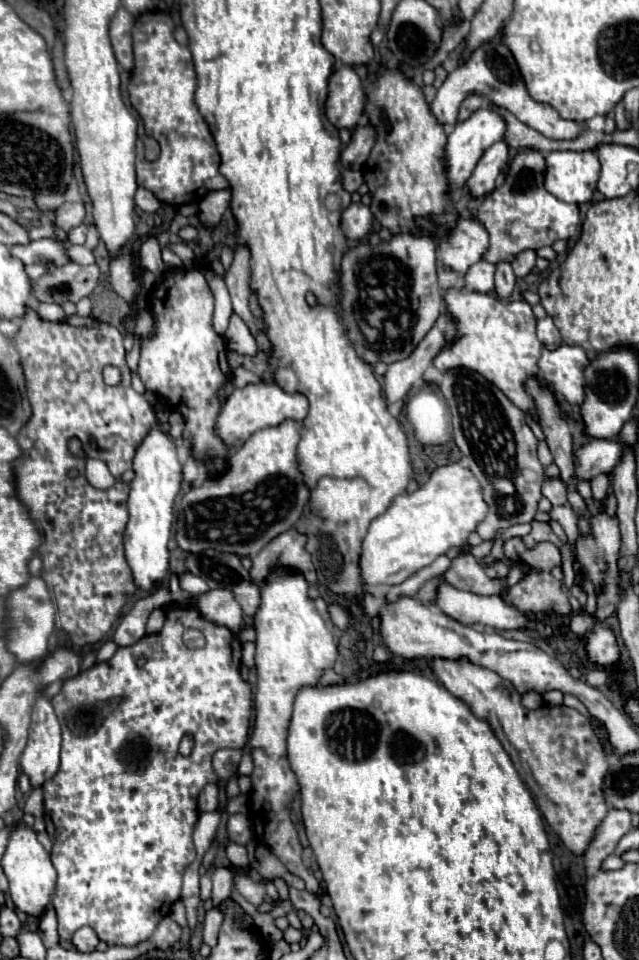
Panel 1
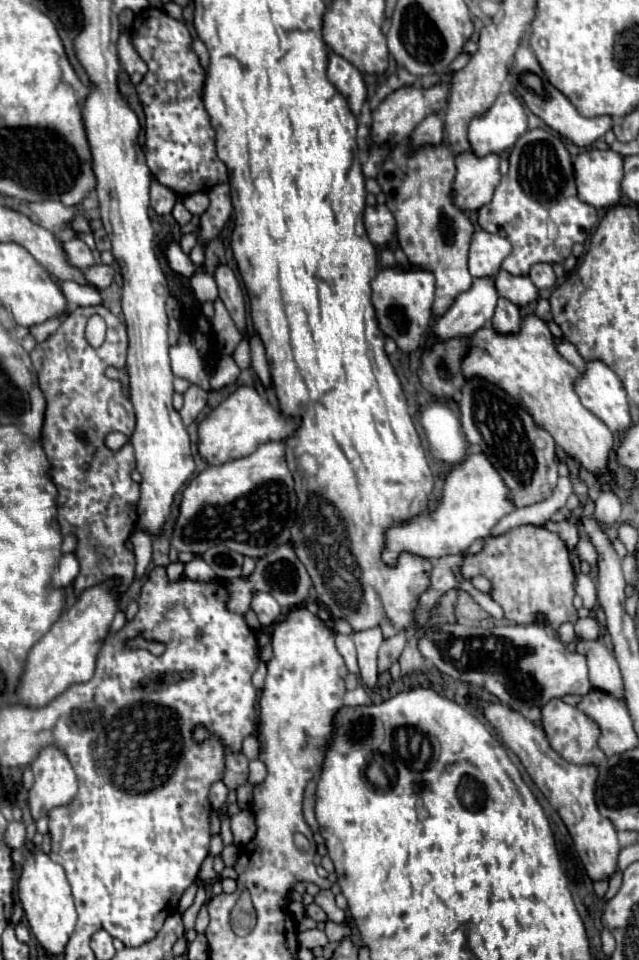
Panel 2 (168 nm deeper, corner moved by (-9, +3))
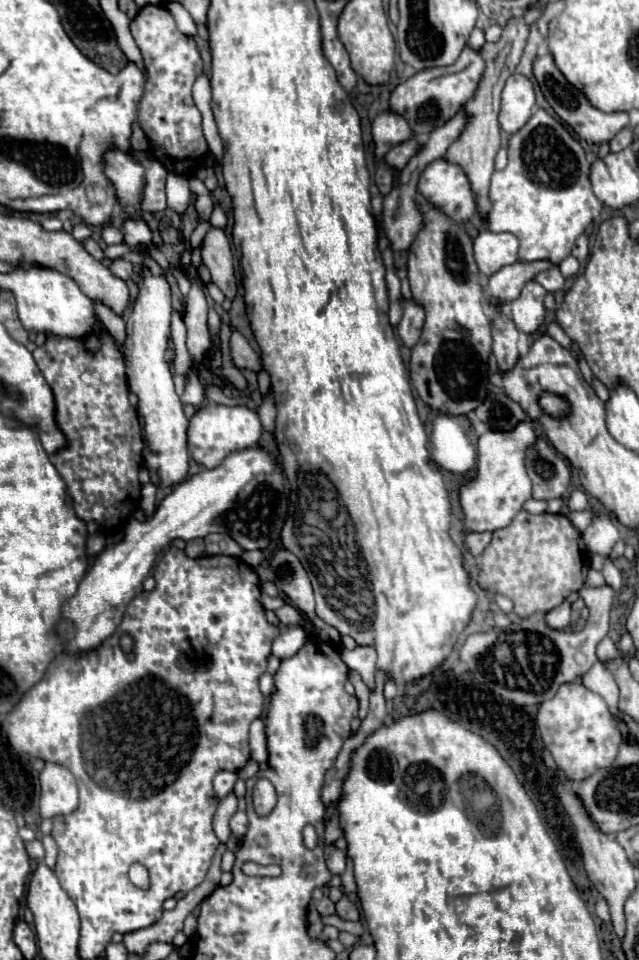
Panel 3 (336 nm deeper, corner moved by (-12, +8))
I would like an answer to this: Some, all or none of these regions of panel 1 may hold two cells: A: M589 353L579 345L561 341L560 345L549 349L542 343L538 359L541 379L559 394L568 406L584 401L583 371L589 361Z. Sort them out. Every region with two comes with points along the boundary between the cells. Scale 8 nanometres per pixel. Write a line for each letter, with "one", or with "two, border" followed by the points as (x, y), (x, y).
A: one

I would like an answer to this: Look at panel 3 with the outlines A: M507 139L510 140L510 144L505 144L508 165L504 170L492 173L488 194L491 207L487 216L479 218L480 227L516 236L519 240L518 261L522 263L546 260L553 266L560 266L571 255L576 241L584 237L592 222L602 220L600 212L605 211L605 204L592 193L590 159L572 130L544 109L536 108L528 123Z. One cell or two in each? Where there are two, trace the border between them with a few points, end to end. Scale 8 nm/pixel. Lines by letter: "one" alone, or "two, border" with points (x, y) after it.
A: one

